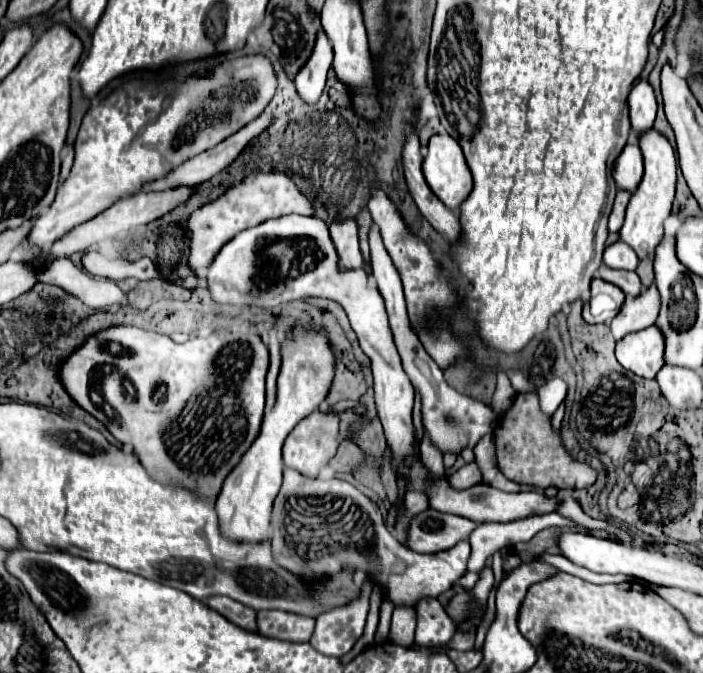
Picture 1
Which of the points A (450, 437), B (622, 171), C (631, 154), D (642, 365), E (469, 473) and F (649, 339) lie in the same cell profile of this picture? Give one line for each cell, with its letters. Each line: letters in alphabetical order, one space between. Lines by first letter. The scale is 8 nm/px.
A
B C
D F
E

